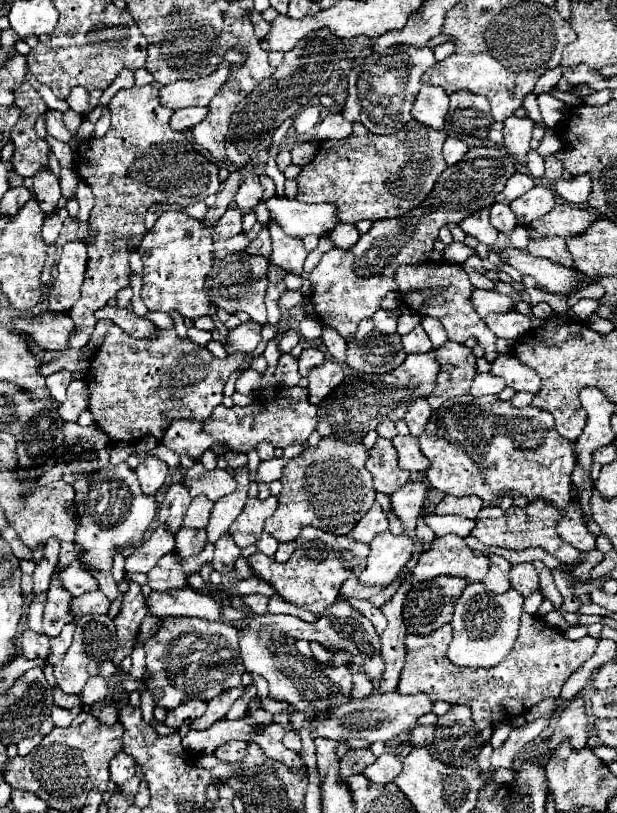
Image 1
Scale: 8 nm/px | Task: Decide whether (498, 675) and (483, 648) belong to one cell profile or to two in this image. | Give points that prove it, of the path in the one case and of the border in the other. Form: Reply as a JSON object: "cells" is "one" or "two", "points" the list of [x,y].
{"cells":"two","points":[[462,666],[477,668],[493,667],[494,665],[501,663],[508,656],[508,653],[512,650],[512,647],[514,646]]}

